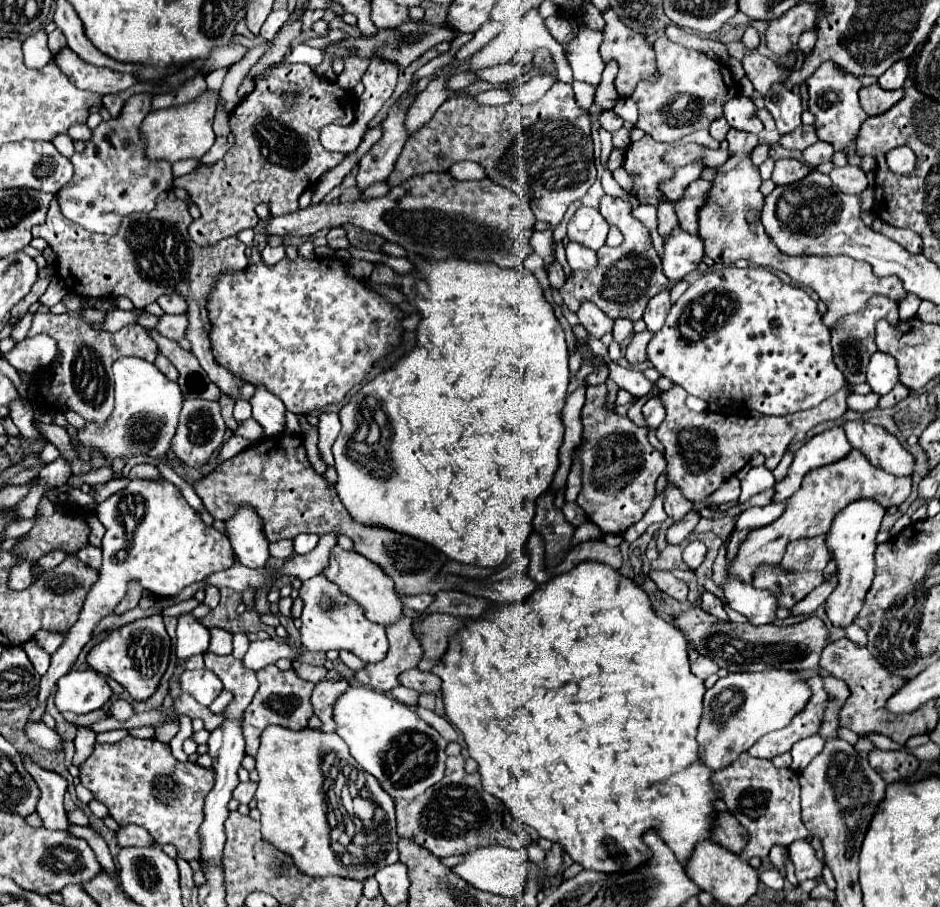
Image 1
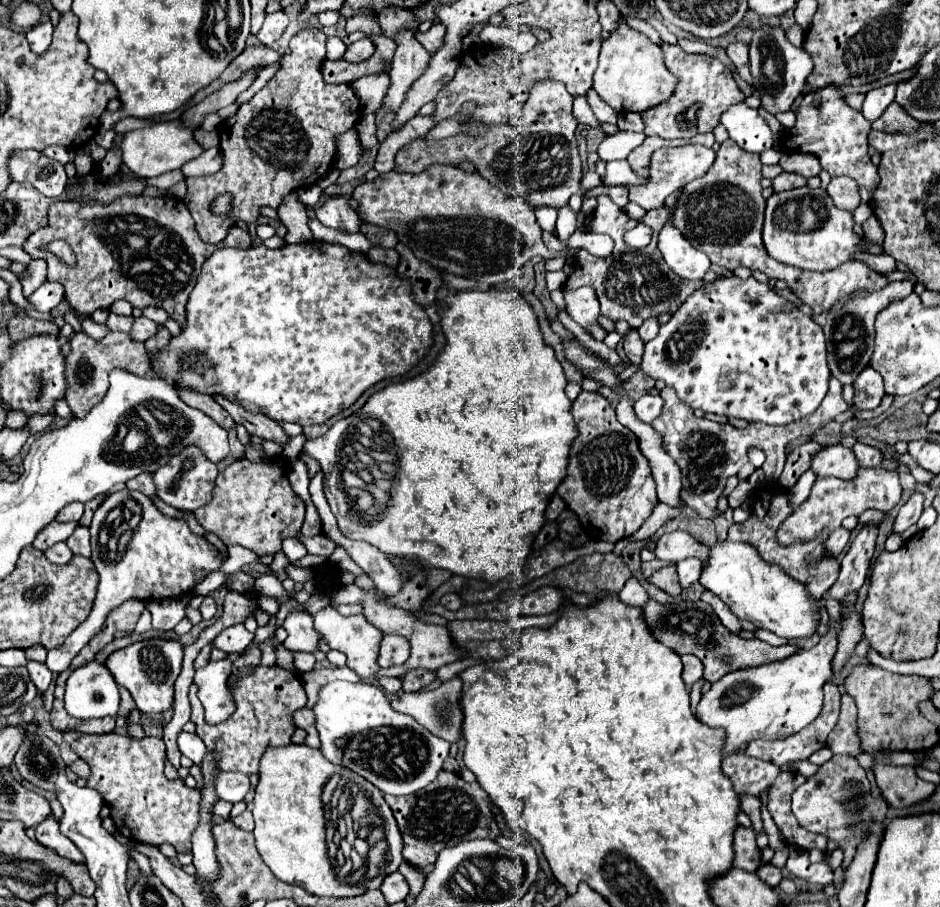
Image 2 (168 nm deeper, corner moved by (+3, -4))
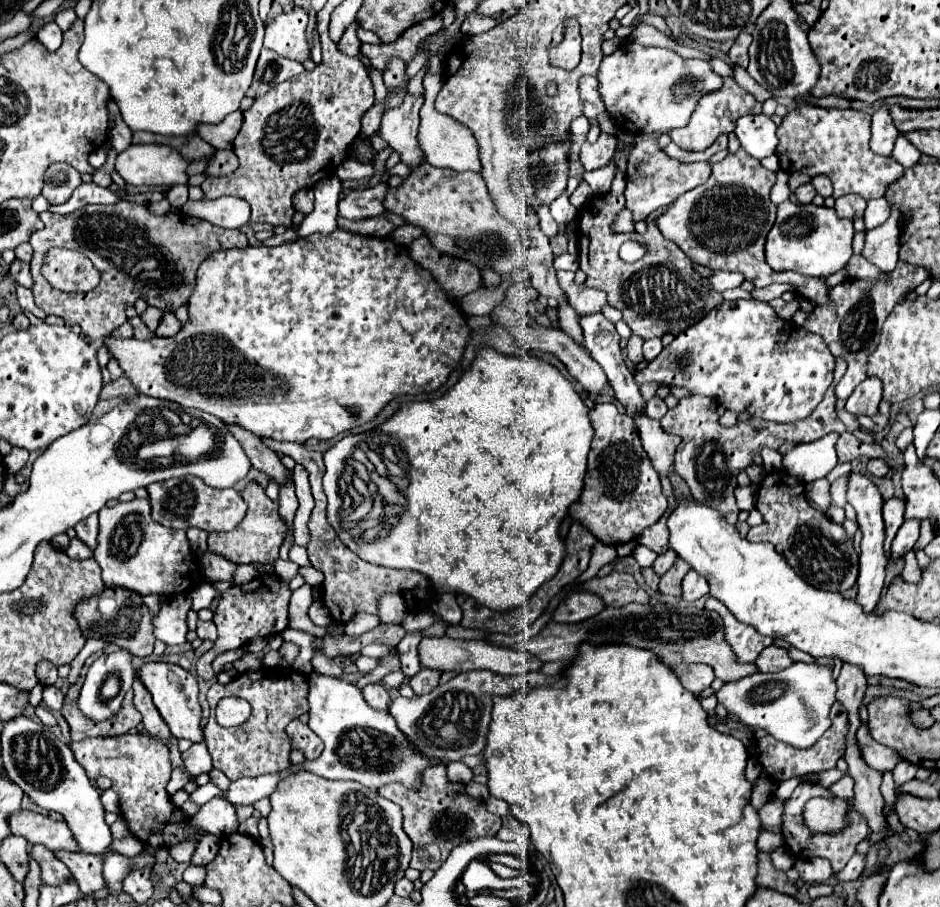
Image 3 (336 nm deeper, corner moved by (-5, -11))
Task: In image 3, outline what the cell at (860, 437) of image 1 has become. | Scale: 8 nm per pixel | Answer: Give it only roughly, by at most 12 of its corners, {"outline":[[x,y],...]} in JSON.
{"outline":[[870,459],[868,471],[876,477],[888,473],[884,459]]}

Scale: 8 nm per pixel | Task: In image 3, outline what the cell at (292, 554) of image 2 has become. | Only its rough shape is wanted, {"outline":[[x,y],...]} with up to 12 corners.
{"outline":[[292,545],[290,561],[298,567],[310,565],[306,549]]}

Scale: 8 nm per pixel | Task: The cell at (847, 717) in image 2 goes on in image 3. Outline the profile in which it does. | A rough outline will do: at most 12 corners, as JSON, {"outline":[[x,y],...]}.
{"outline":[[866,723],[856,741],[862,759],[876,771],[892,771],[900,755],[876,743]]}

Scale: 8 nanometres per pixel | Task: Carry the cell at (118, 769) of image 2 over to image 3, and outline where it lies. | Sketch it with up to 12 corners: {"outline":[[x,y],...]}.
{"outline":[[144,733],[70,743],[150,847],[204,831],[166,793],[168,747]]}

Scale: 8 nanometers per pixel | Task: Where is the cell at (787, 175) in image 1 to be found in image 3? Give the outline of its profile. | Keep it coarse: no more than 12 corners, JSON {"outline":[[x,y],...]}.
{"outline":[[804,183],[794,191],[800,203],[812,203],[816,189]]}

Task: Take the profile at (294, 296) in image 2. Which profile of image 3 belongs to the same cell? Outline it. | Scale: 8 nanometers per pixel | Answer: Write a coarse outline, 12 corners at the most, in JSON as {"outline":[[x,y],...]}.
{"outline":[[406,247],[208,255],[148,397],[304,443],[436,391],[470,329]]}

